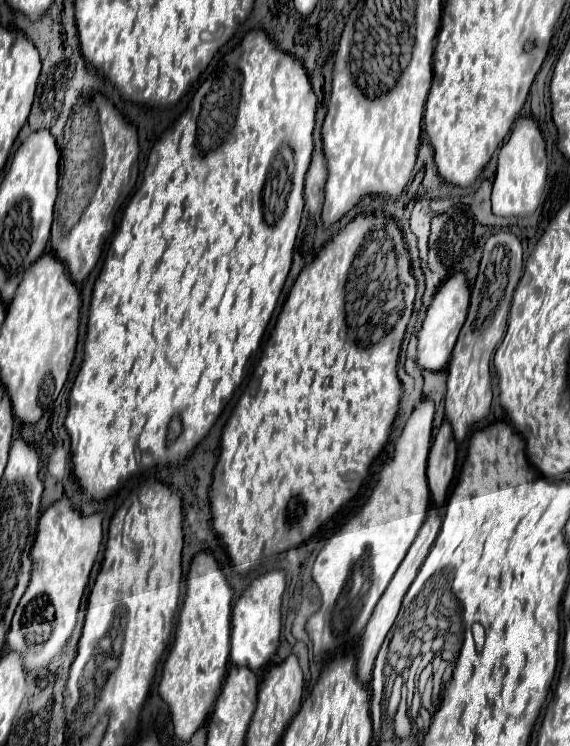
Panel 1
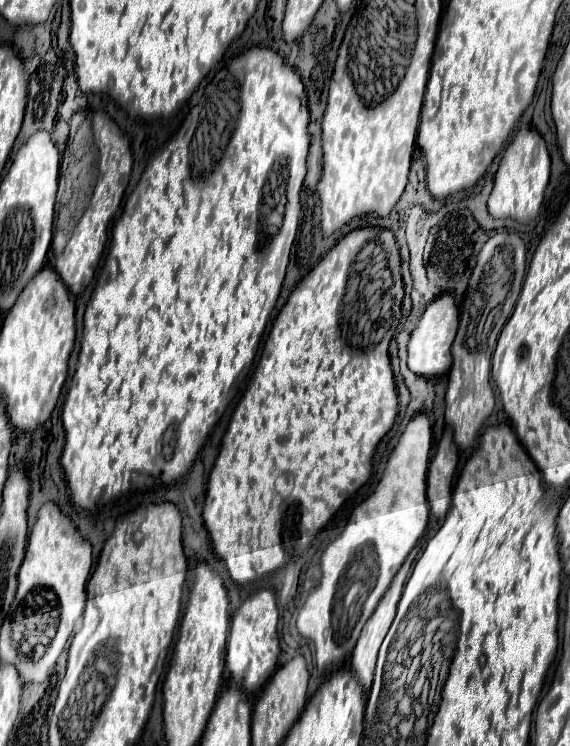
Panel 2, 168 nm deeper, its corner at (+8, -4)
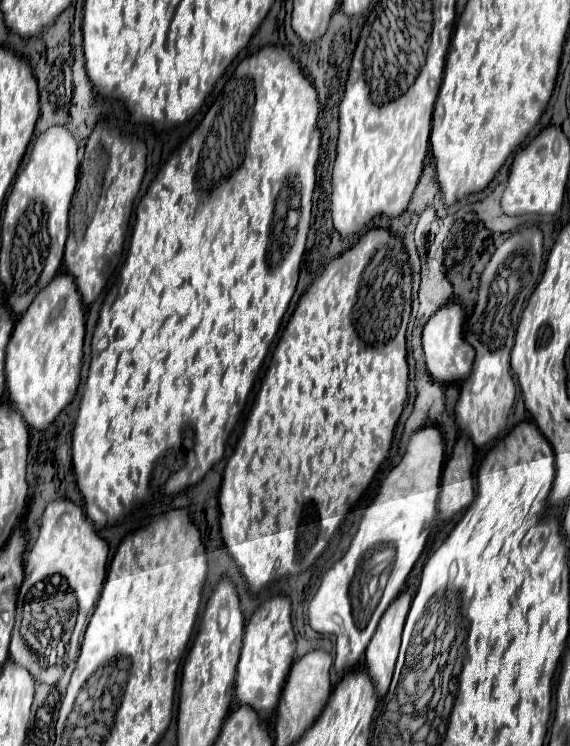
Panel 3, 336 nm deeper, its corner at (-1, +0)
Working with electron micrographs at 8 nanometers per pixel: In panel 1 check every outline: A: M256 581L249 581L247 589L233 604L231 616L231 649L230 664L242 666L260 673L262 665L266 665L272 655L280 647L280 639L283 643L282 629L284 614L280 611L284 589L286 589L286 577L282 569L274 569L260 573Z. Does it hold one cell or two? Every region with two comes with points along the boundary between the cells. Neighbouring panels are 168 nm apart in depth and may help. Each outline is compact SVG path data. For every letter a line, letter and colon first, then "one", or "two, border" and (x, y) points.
A: one

